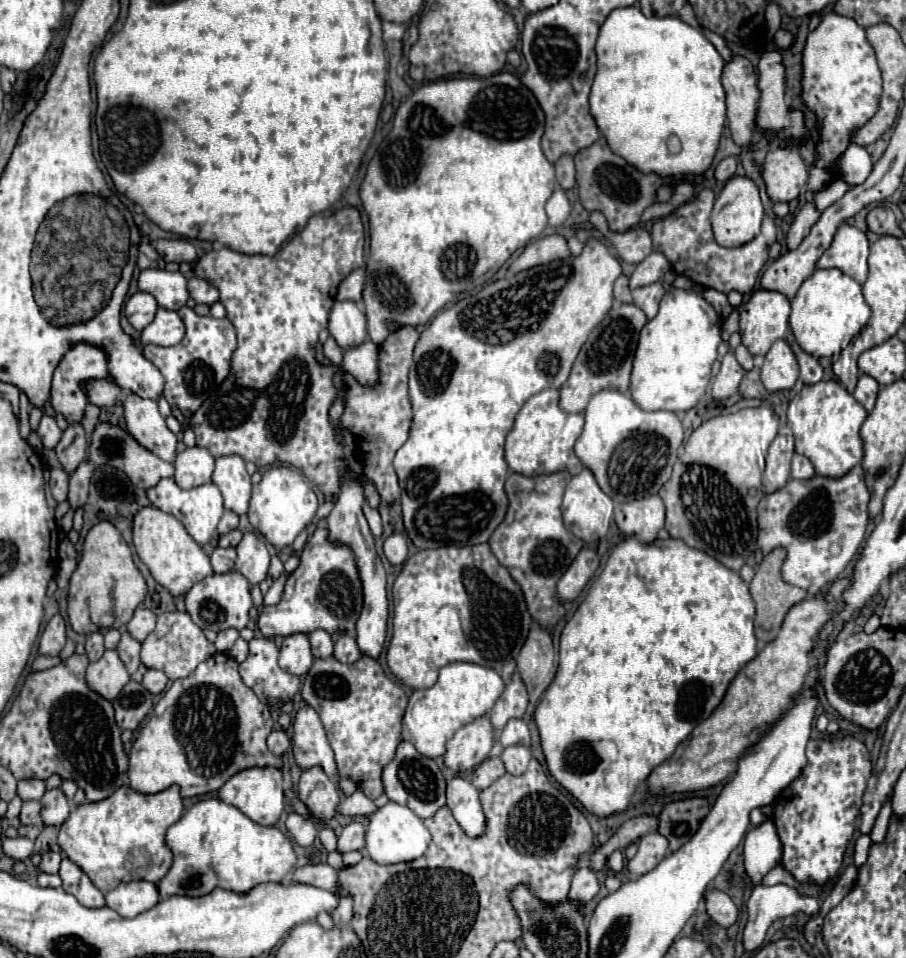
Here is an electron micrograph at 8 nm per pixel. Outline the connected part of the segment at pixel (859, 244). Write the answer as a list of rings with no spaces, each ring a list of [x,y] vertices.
[[[842,223],[836,233],[832,245],[822,253],[816,261],[818,269],[838,267],[842,273],[850,275],[858,283],[864,283],[868,277],[868,239],[858,227]]]

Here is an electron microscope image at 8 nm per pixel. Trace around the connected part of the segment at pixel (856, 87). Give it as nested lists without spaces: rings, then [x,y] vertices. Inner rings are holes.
[[[834,11],[826,13],[822,23],[807,36],[802,65],[802,99],[806,107],[822,119],[820,143],[816,145],[820,159],[812,167],[808,179],[808,189],[820,191],[830,181],[834,181],[836,173],[832,167],[836,165],[840,153],[844,153],[848,147],[850,131],[856,125],[864,125],[864,121],[876,113],[876,105],[882,93],[882,77],[876,55],[866,41],[864,27]]]

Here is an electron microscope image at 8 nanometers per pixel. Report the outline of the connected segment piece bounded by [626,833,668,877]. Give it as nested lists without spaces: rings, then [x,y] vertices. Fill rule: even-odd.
[[[648,833],[638,841],[638,853],[632,861],[628,861],[628,871],[636,877],[652,871],[662,859],[664,859],[664,849],[668,853],[668,839],[662,837],[660,833]]]

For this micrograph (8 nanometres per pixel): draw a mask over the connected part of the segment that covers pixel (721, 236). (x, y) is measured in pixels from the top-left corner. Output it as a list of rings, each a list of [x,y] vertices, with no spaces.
[[[748,177],[728,179],[728,183],[720,191],[720,195],[716,197],[714,209],[712,209],[712,229],[714,229],[714,237],[716,237],[718,245],[740,247],[740,245],[752,241],[752,237],[756,237],[760,233],[762,217],[764,217],[764,209],[762,209],[762,201],[760,201],[756,183]]]

